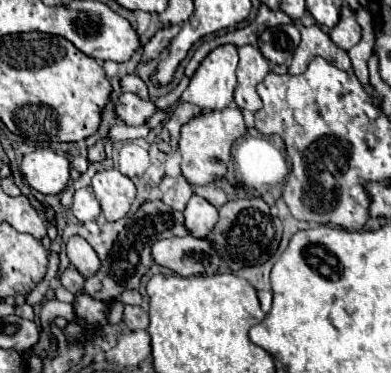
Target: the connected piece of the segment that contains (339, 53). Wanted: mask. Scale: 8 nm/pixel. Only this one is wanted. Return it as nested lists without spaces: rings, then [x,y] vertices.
[[[312,25],[312,27],[300,27],[300,35],[302,35],[302,41],[294,53],[294,59],[288,67],[288,73],[290,75],[300,75],[306,71],[308,63],[320,55],[324,57],[326,61],[330,61],[332,65],[336,65],[338,69],[342,71],[348,71],[350,69],[350,59],[348,59],[348,53],[338,49],[328,33],[324,29],[320,29],[318,25]]]

